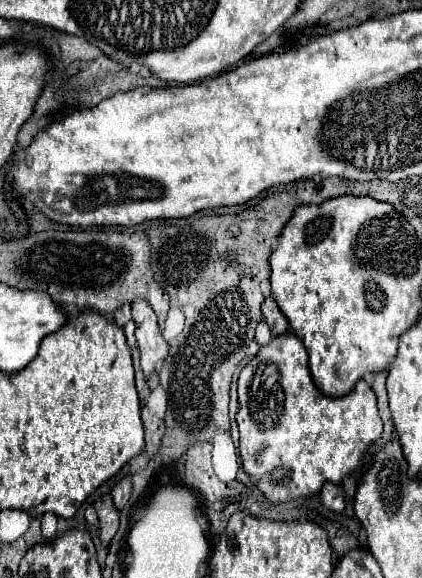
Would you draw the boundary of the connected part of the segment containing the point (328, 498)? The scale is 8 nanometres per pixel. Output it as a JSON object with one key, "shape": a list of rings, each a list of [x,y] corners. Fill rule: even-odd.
{"shape":[[[325,483],[325,487],[321,489],[321,503],[333,513],[341,513],[343,511],[343,489],[333,483]]]}

